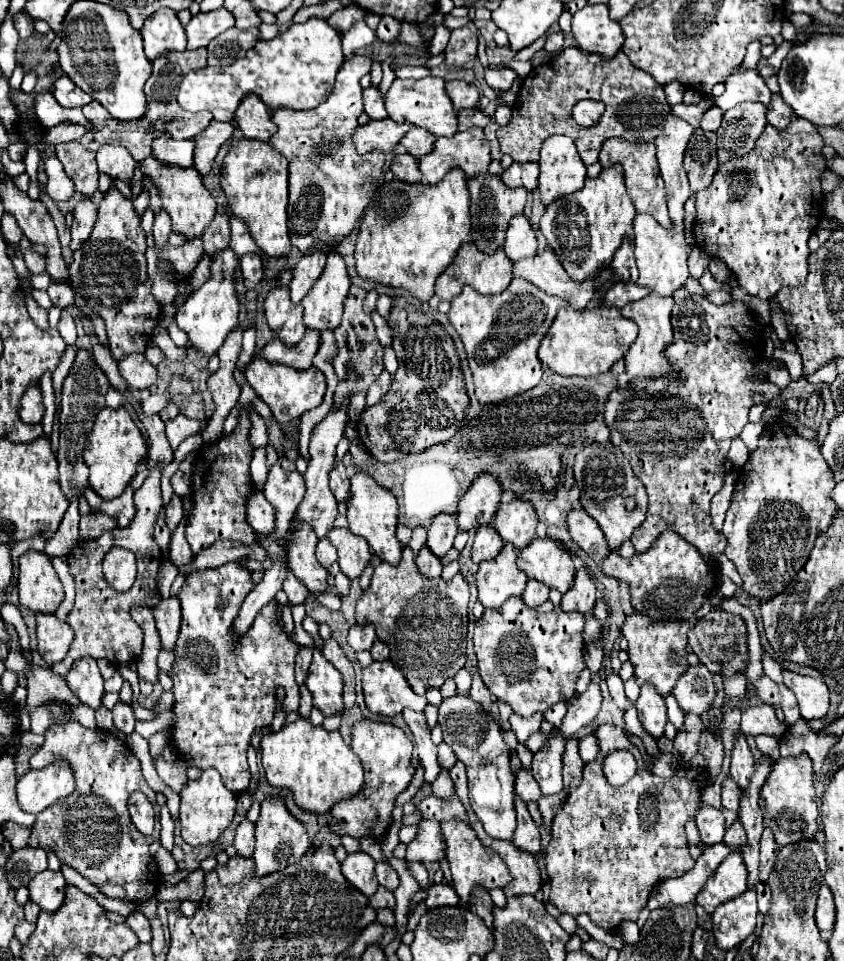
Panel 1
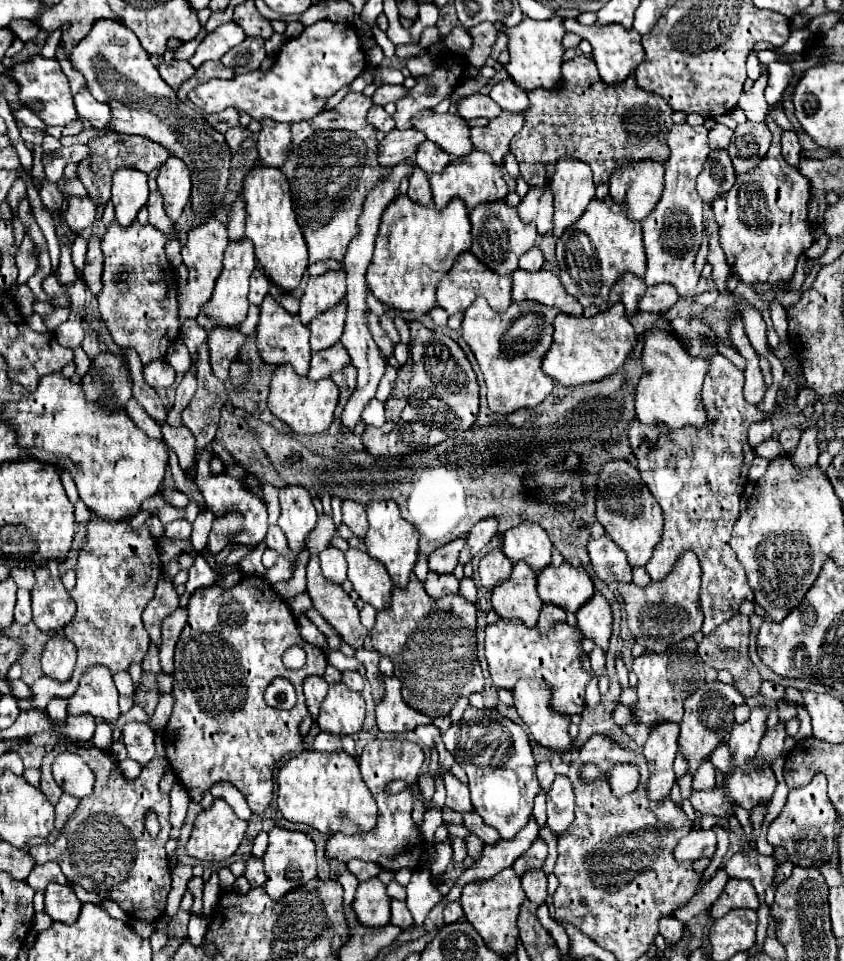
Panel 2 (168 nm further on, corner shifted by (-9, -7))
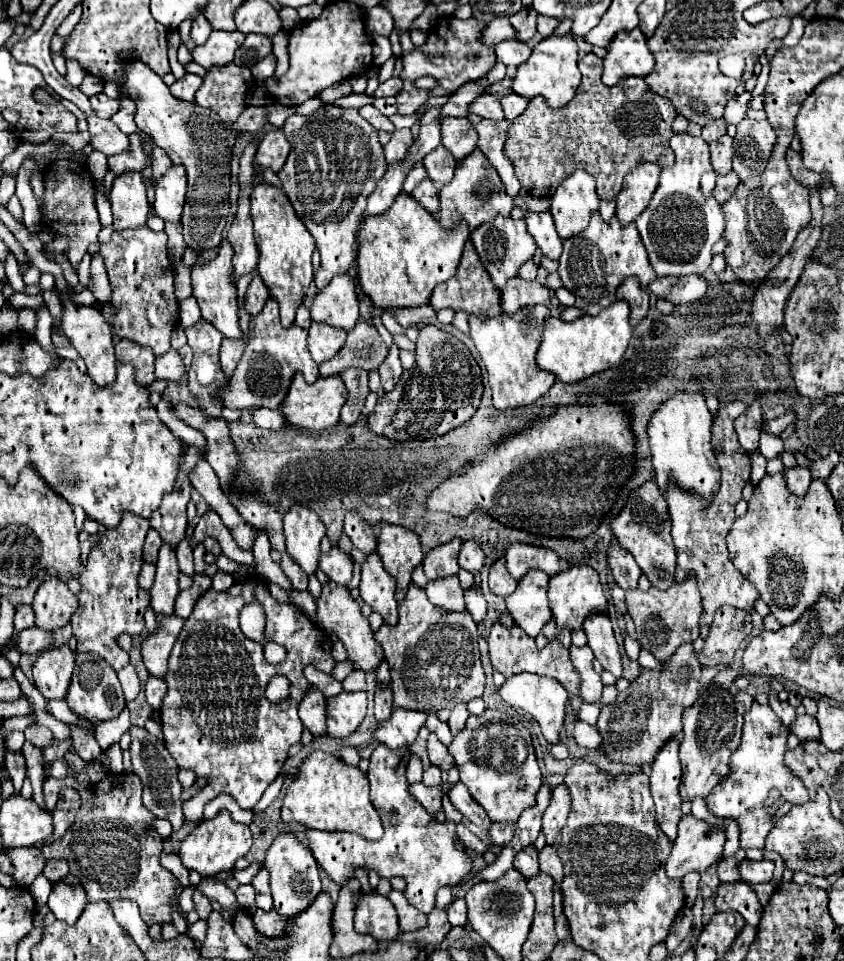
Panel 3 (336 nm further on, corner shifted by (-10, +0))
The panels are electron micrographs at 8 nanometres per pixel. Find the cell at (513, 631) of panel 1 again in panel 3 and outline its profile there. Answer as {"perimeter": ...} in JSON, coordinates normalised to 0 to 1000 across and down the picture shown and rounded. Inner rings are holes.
{"perimeter":[[[585,648],[578,659],[578,675],[581,675],[581,688],[583,688],[585,696],[592,698],[597,704],[607,704],[618,698],[647,702],[647,704],[656,704],[659,709],[664,709],[668,713],[668,717],[673,717],[673,721],[685,723],[685,700],[678,694],[675,677],[671,673],[666,673],[664,667],[654,667],[645,675],[637,675],[633,665],[626,663],[614,650],[602,655],[595,648]]]}

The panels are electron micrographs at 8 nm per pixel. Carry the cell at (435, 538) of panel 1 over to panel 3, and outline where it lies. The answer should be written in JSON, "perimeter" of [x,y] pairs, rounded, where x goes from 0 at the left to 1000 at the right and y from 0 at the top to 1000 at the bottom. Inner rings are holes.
{"perimeter":[[[536,561],[533,565],[526,565],[517,571],[512,571],[505,582],[502,582],[502,596],[507,600],[507,605],[514,602],[524,602],[524,600],[533,600],[533,598],[543,598],[543,573],[545,573],[547,563],[545,561]]]}

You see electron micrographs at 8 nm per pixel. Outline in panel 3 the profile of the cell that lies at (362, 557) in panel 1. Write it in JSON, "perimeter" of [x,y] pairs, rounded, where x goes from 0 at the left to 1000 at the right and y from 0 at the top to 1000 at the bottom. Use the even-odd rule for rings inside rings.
{"perimeter":[[[448,575],[436,578],[434,586],[429,588],[429,605],[424,613],[431,627],[436,627],[441,636],[450,638],[455,648],[460,650],[472,648],[472,630],[467,623],[469,602],[455,594]]]}

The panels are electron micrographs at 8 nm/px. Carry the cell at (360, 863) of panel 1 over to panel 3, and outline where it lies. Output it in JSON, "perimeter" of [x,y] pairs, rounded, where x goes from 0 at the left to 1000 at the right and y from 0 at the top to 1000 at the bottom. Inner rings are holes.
{"perimeter":[[[448,929],[429,931],[419,950],[419,967],[427,973],[441,973],[445,979],[467,979],[474,967],[469,946],[460,933]]]}

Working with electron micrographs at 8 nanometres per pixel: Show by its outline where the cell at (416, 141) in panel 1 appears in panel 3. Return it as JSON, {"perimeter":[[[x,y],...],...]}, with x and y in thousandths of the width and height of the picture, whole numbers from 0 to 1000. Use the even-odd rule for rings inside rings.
{"perimeter":[[[521,151],[521,155],[514,155],[512,159],[507,159],[507,163],[502,163],[502,172],[505,172],[507,184],[509,184],[514,190],[528,193],[531,186],[538,184],[540,165],[536,163],[536,159],[531,159],[531,157]]]}

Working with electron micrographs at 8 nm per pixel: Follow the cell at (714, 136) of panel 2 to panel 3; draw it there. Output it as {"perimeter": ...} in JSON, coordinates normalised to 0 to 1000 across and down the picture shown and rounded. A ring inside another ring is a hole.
{"perimeter":[[[863,140],[841,149],[841,170],[851,182],[867,178],[867,145]]]}

